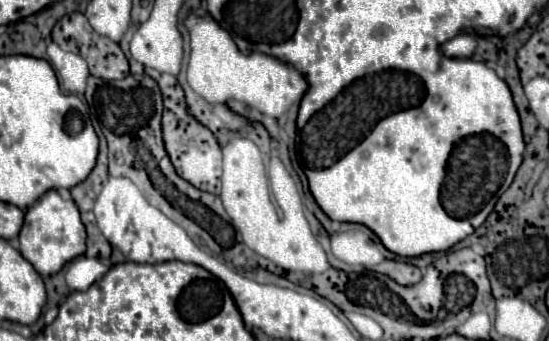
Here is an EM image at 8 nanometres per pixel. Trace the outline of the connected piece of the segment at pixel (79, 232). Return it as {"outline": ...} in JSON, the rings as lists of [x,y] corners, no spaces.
{"outline":[[[56,190],[46,192],[34,206],[26,210],[26,220],[18,240],[20,240],[20,254],[42,276],[52,276],[60,272],[66,262],[86,252],[86,230],[80,220],[80,212],[74,200],[64,200]]]}

